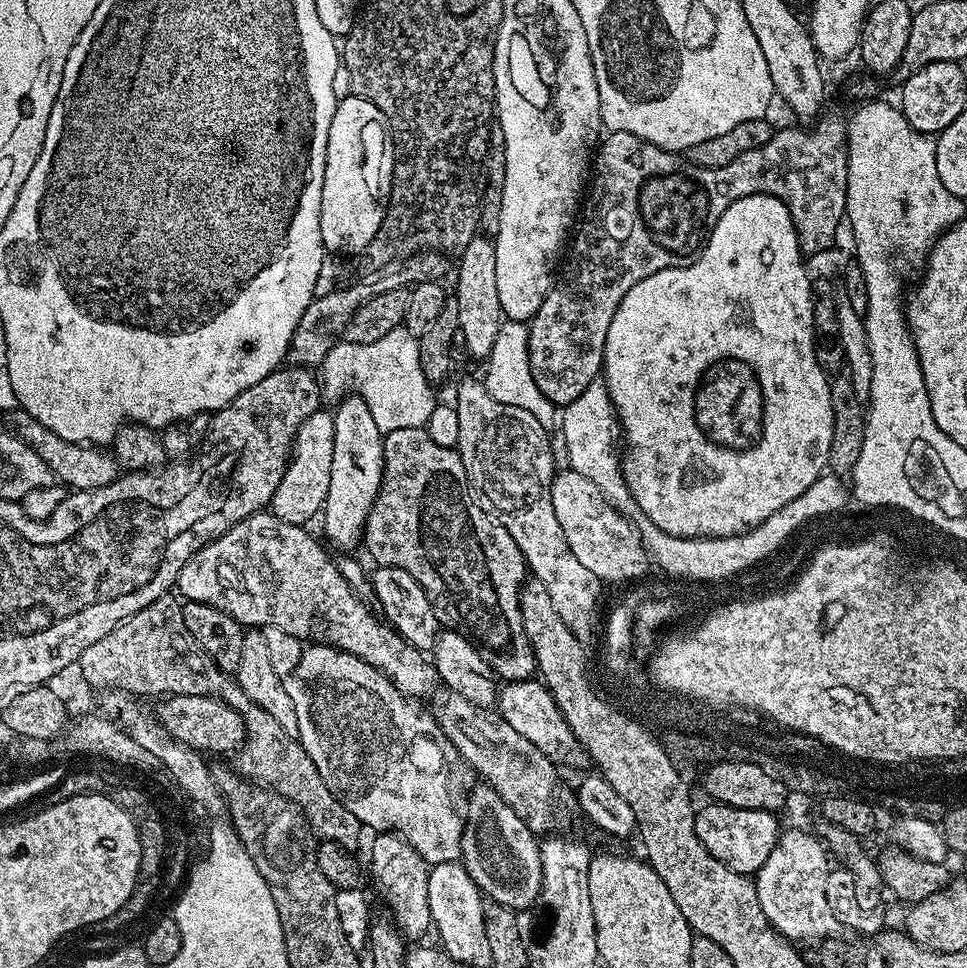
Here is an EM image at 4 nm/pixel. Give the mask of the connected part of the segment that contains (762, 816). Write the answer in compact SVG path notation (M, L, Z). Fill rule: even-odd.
M709 803L696 813L694 830L698 834L698 842L702 842L711 856L718 858L718 862L730 870L756 874L775 850L778 841L776 816L762 808L735 808L724 803Z

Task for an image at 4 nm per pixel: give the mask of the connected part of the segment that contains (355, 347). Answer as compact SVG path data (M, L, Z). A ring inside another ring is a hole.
M398 327L390 330L378 342L366 342L365 344L349 344L347 342L333 343L330 354L322 365L324 371L324 384L322 380L322 392L332 399L332 402L355 393L361 396L370 406L370 415L374 422L378 422L378 430L381 434L387 434L394 430L407 430L407 428L423 428L431 417L431 412L438 405L437 398L432 397L433 385L429 384L426 374L422 374L422 362L419 358L419 339L413 336L411 330L406 327Z

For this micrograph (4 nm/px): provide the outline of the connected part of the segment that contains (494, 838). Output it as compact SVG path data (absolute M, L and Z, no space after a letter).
M488 808L488 828L492 832L476 828L476 832L468 832L468 840L461 840L461 852L468 852L464 868L489 901L515 910L530 909L544 892L541 841L536 841L530 824L520 816L512 820L508 812L500 812L500 824L496 824L496 812L492 808Z

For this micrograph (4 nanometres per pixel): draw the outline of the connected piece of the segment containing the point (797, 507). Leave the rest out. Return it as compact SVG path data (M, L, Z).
M822 474L820 484L816 484L816 487L812 488L806 496L796 500L791 507L782 506L782 510L770 514L766 522L747 532L741 532L739 536L685 540L680 536L666 534L652 524L647 525L645 536L653 552L659 556L661 564L672 572L692 576L723 576L727 572L735 572L737 568L742 568L759 556L764 556L764 553L779 544L780 540L787 536L788 531L800 523L800 520L804 520L805 516L812 516L812 513L826 512L833 508L843 513L847 509L848 502L850 503L849 485L842 480L831 480L828 474Z

